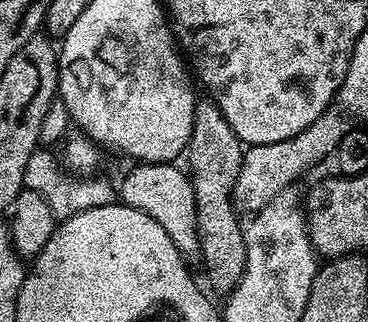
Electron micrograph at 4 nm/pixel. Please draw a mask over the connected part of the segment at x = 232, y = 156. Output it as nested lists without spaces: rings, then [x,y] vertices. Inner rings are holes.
[[[195,99],[194,121],[188,149],[188,157],[190,156],[188,175],[190,185],[194,187],[194,201],[198,206],[198,249],[202,262],[206,266],[206,276],[210,279],[211,286],[223,294],[233,292],[244,274],[246,265],[246,233],[243,221],[238,221],[240,212],[232,199],[234,187],[240,178],[243,155],[242,139],[238,137],[236,130],[232,130],[232,126],[228,126],[228,118],[224,118],[224,110],[220,110],[220,106],[216,106],[216,102],[212,99]]]

